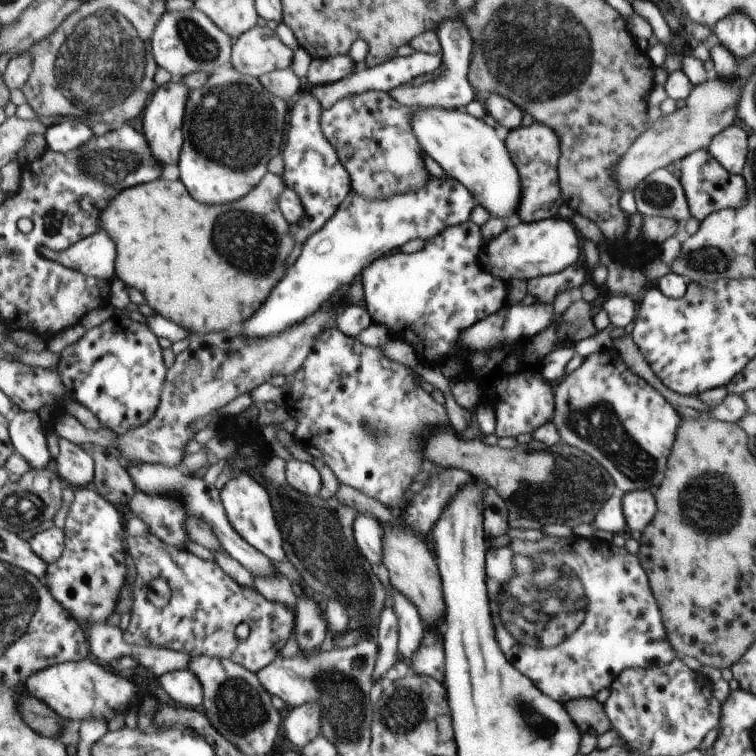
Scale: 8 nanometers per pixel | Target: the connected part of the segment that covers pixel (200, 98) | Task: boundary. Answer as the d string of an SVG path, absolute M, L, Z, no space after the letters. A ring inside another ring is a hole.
M235 67L223 68L213 73L200 89L190 89L186 102L186 119L183 125L184 144L178 170L179 178L187 185L191 196L207 204L229 204L245 198L265 176L265 164L274 156L273 126L283 132L287 128L285 116L289 112L282 98L271 94L258 79L239 72Z

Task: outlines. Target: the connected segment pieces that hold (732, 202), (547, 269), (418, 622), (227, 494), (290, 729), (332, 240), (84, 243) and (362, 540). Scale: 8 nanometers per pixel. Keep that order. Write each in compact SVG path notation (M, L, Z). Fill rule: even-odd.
M707 149L693 151L679 161L679 180L685 190L686 203L695 220L703 220L711 213L723 209L736 209L746 203L748 190L744 178L731 174L710 155Z
M551 217L535 222L515 221L503 232L485 242L480 264L496 278L526 281L561 272L566 266L581 261L582 239L570 220Z
M395 590L391 610L398 616L397 650L408 661L423 640L425 626L415 606Z
M243 473L230 478L222 492L224 507L233 528L255 549L264 554L270 561L279 562L286 557L281 546L281 532L275 520L275 512L271 506L265 487L251 478L251 473Z
M317 701L289 709L283 720L283 739L293 747L303 748L320 731L320 708Z
M431 176L427 184L416 192L393 196L389 200L363 200L352 192L342 200L329 220L304 240L301 253L267 295L259 312L255 312L251 320L243 324L246 339L271 338L281 334L313 315L325 302L339 296L337 288L349 287L349 282L373 260L395 248L401 248L406 242L415 239L426 241L447 227L463 224L469 220L469 213L476 206L471 193L447 176L446 180Z
M105 230L82 238L55 256L61 264L84 272L87 276L113 280L116 274L117 244Z
M357 515L353 524L355 544L370 564L382 563L384 528L379 519L371 515Z

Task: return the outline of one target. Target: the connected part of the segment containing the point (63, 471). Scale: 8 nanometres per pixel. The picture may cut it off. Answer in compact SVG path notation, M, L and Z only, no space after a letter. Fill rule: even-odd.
M60 438L60 454L55 459L57 473L68 486L90 487L95 480L96 462L78 444Z

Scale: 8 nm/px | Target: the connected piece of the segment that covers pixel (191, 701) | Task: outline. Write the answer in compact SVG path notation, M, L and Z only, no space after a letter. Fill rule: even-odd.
M190 669L171 671L161 675L161 686L170 698L189 708L201 708L204 703L204 688L199 677Z

